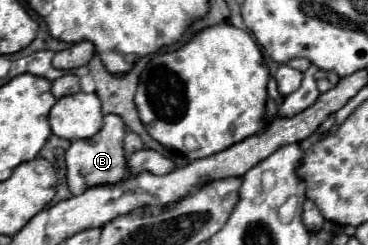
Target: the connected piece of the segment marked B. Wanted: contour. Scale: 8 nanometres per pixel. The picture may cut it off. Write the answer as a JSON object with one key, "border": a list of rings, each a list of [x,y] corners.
{"border":[[[105,115],[105,123],[99,133],[91,139],[77,139],[65,153],[67,161],[67,183],[73,195],[81,195],[89,187],[97,185],[115,185],[125,177],[125,153],[123,153],[123,139],[125,139],[125,123],[119,115]]]}

